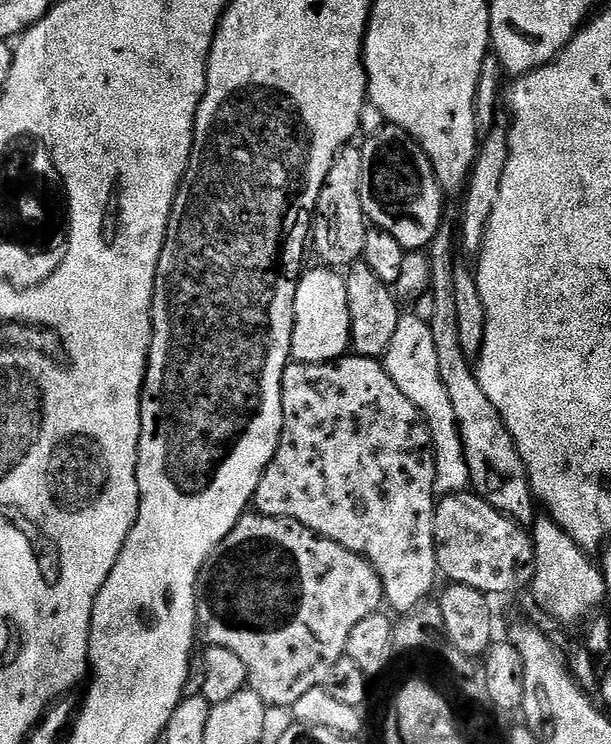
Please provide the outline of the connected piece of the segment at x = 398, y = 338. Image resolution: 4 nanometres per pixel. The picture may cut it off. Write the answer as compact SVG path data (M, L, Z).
M401 315L398 330L390 338L390 346L382 357L384 369L390 374L394 386L414 402L420 411L424 424L432 439L432 453L436 459L436 490L440 496L449 496L465 491L469 487L470 470L466 470L466 458L462 450L462 440L454 418L454 406L446 395L446 386L442 386L442 377L438 375L438 358L434 351L434 334L431 323L420 316Z

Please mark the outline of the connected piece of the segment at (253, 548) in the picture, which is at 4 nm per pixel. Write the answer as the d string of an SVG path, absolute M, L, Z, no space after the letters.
M245 514L240 521L226 534L226 538L210 554L210 558L202 566L200 576L196 579L196 626L199 639L205 645L213 648L225 648L234 650L238 658L242 658L242 666L246 666L247 687L262 698L269 709L284 708L290 710L302 694L323 685L326 674L334 667L334 662L342 658L348 651L348 639L350 630L358 626L366 618L370 618L375 612L381 611L385 603L384 587L376 573L376 567L369 560L363 560L358 554L346 550L346 546L338 546L338 542L330 542L326 537L317 532L311 532L306 526L302 526L296 520L286 520L282 516L262 516L259 514Z

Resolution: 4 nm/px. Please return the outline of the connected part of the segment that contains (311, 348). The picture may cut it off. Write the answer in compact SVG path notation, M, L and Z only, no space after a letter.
M327 266L315 267L309 267L301 275L294 298L291 359L302 364L327 364L329 360L339 360L349 351L352 342L344 276Z

